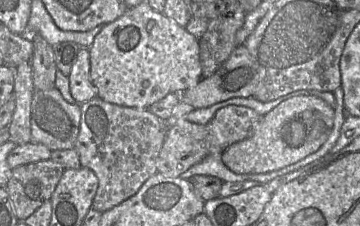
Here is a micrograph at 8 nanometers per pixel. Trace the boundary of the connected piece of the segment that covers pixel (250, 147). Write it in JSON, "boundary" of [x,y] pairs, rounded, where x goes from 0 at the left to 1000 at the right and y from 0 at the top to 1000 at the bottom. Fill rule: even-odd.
{"boundary":[[[867,420],[808,429],[731,513],[706,593],[639,642],[614,681],[617,717],[656,770],[725,770],[775,752],[883,668],[928,558],[931,482]]]}

